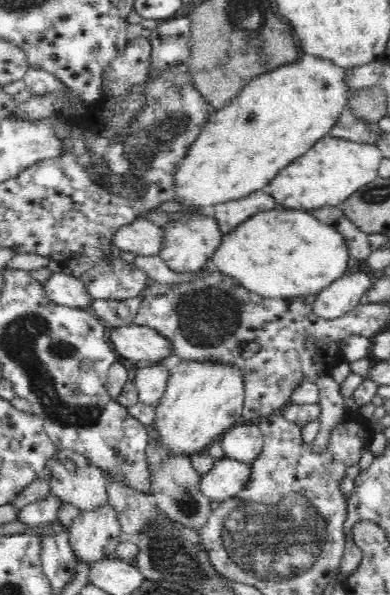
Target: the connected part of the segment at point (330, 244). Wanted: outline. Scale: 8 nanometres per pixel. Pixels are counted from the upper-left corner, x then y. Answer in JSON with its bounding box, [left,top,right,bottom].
[210,209,349,298]

